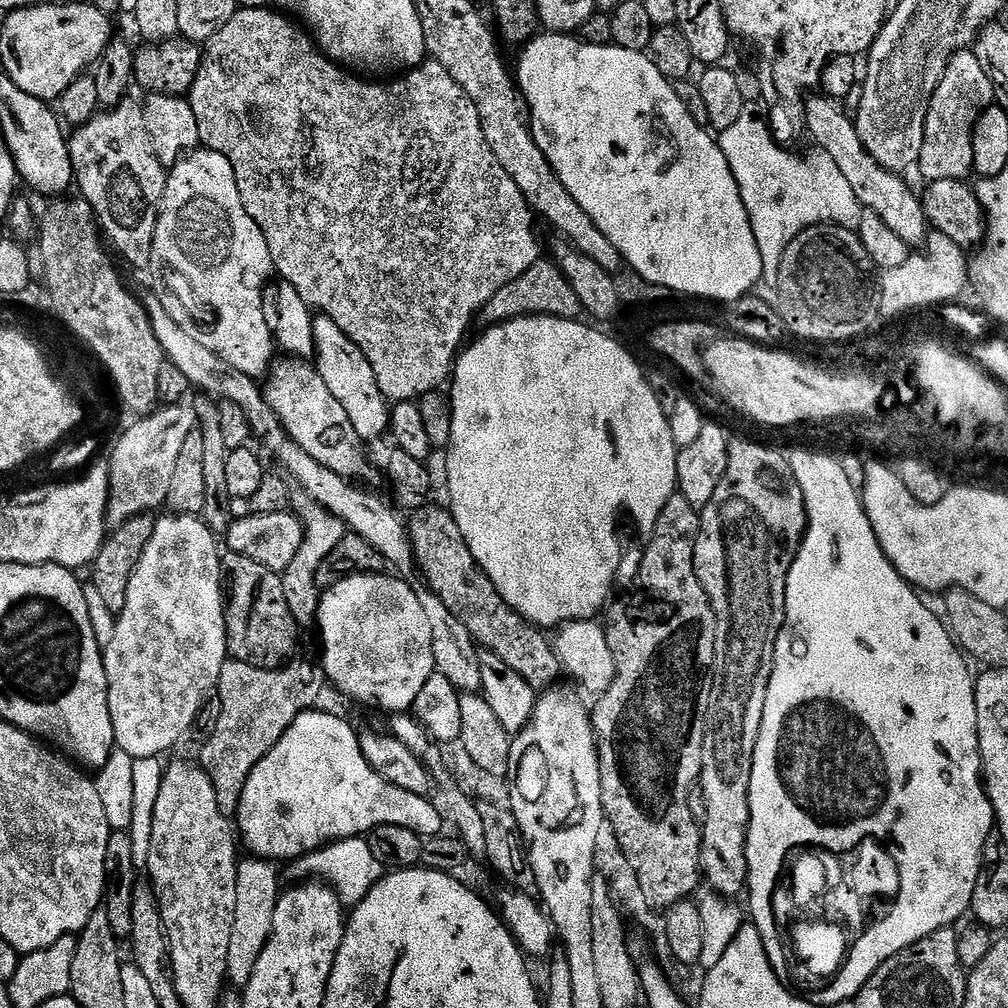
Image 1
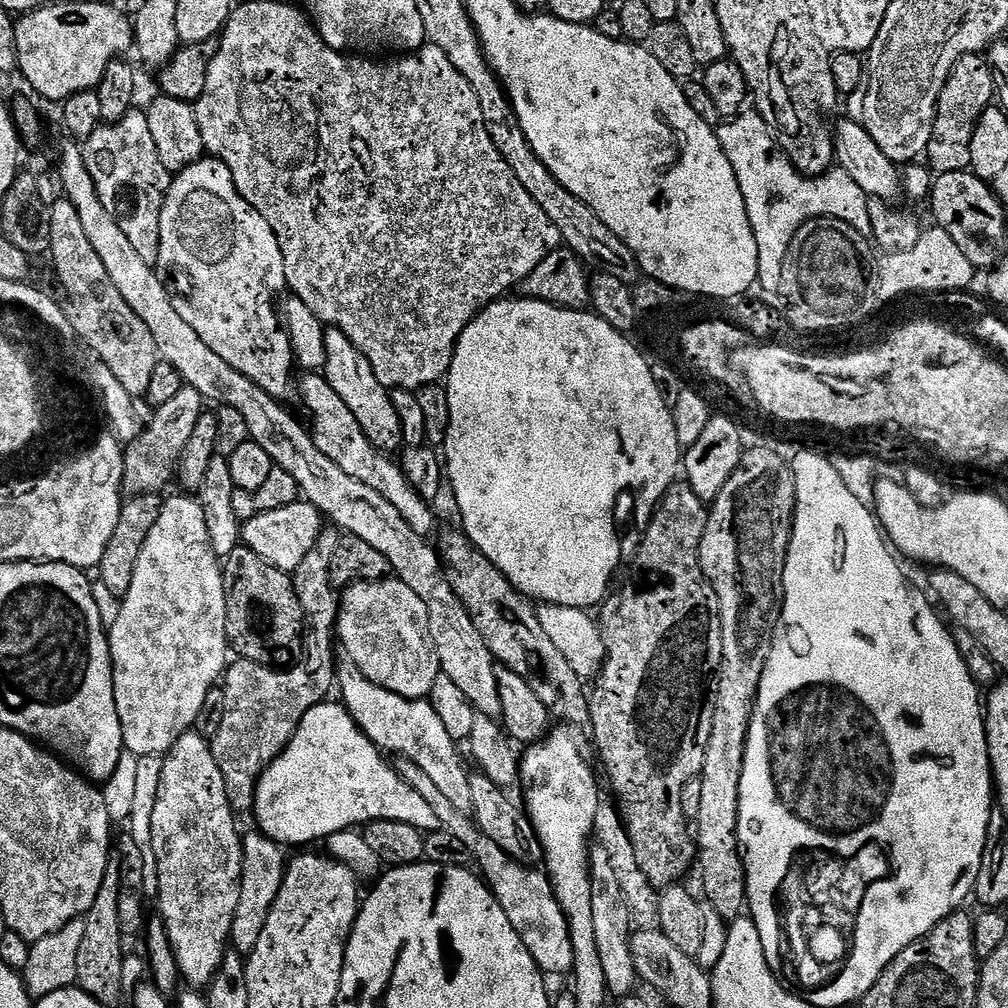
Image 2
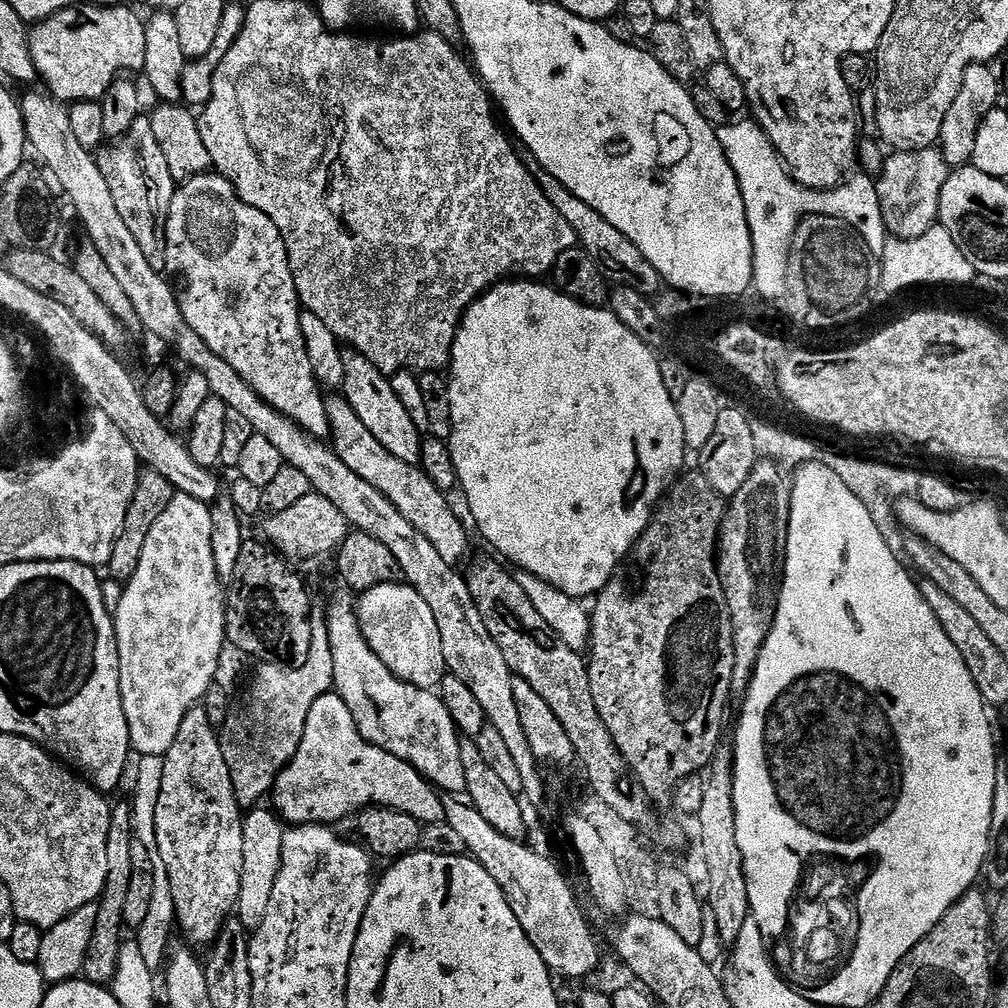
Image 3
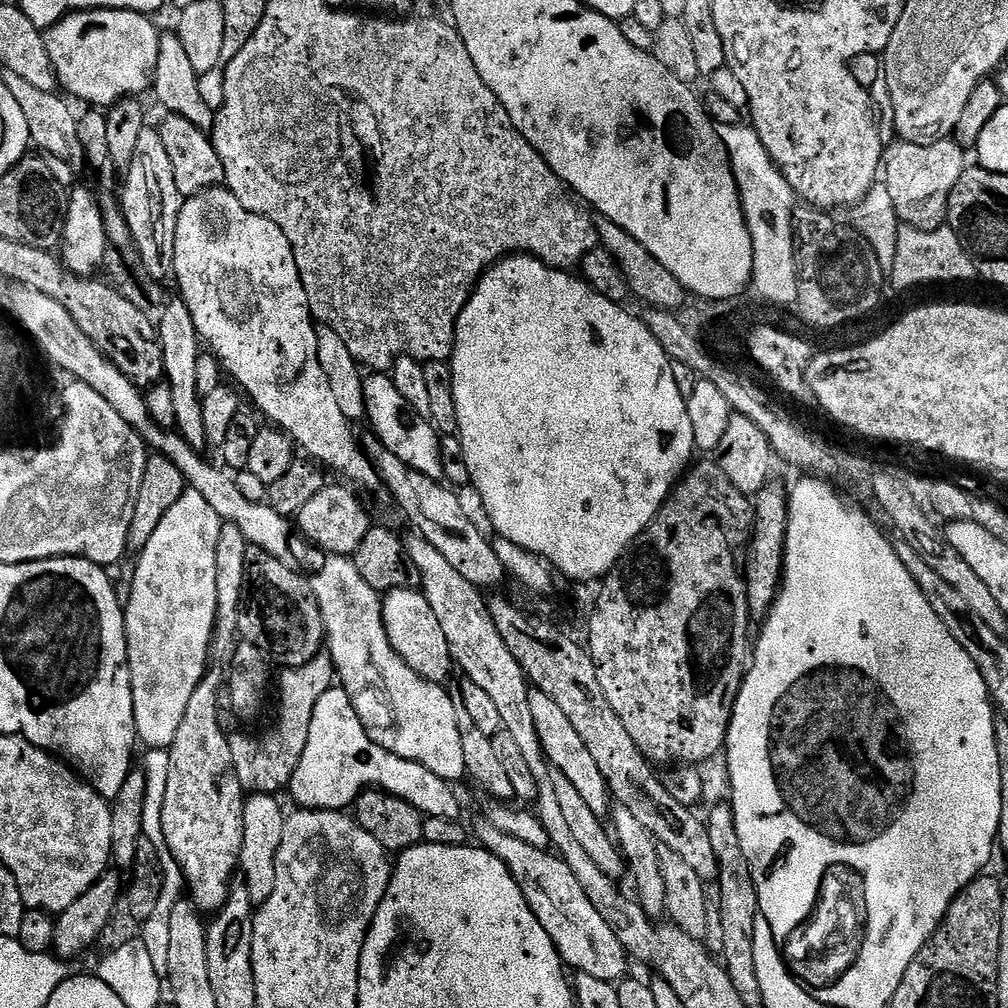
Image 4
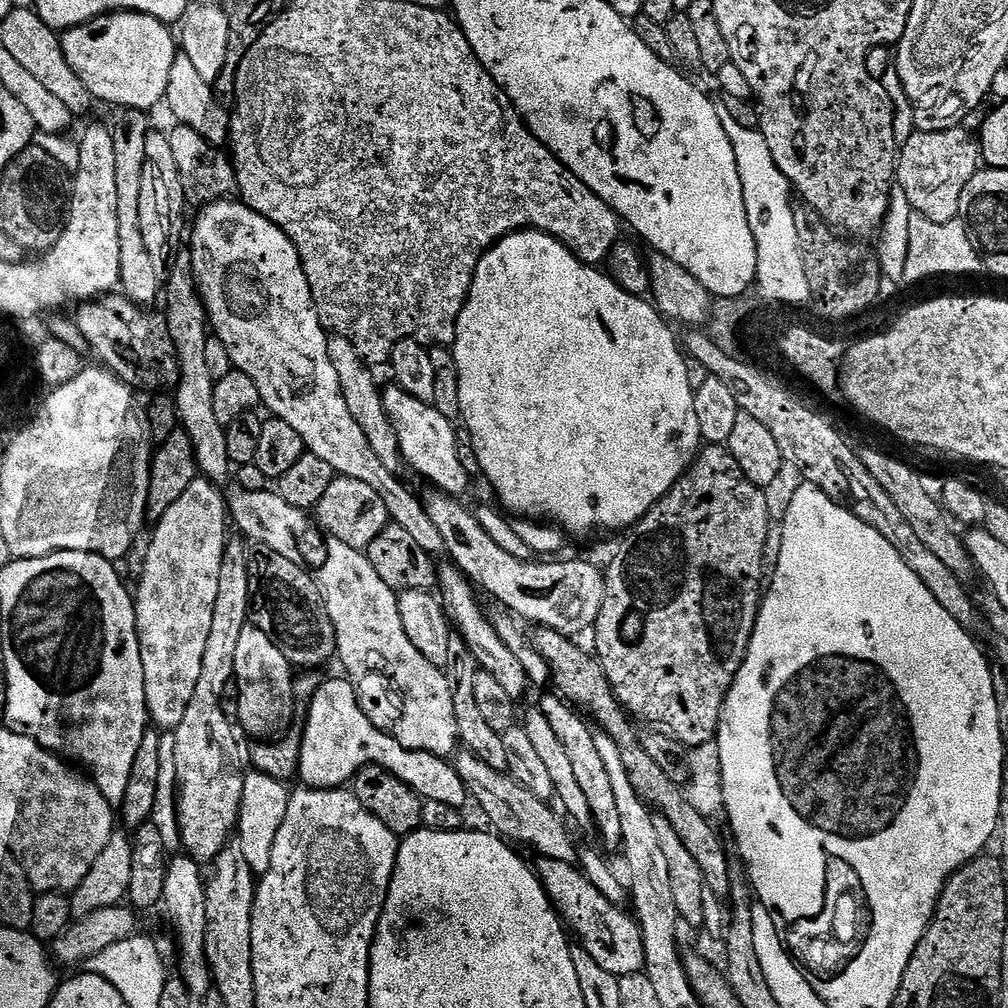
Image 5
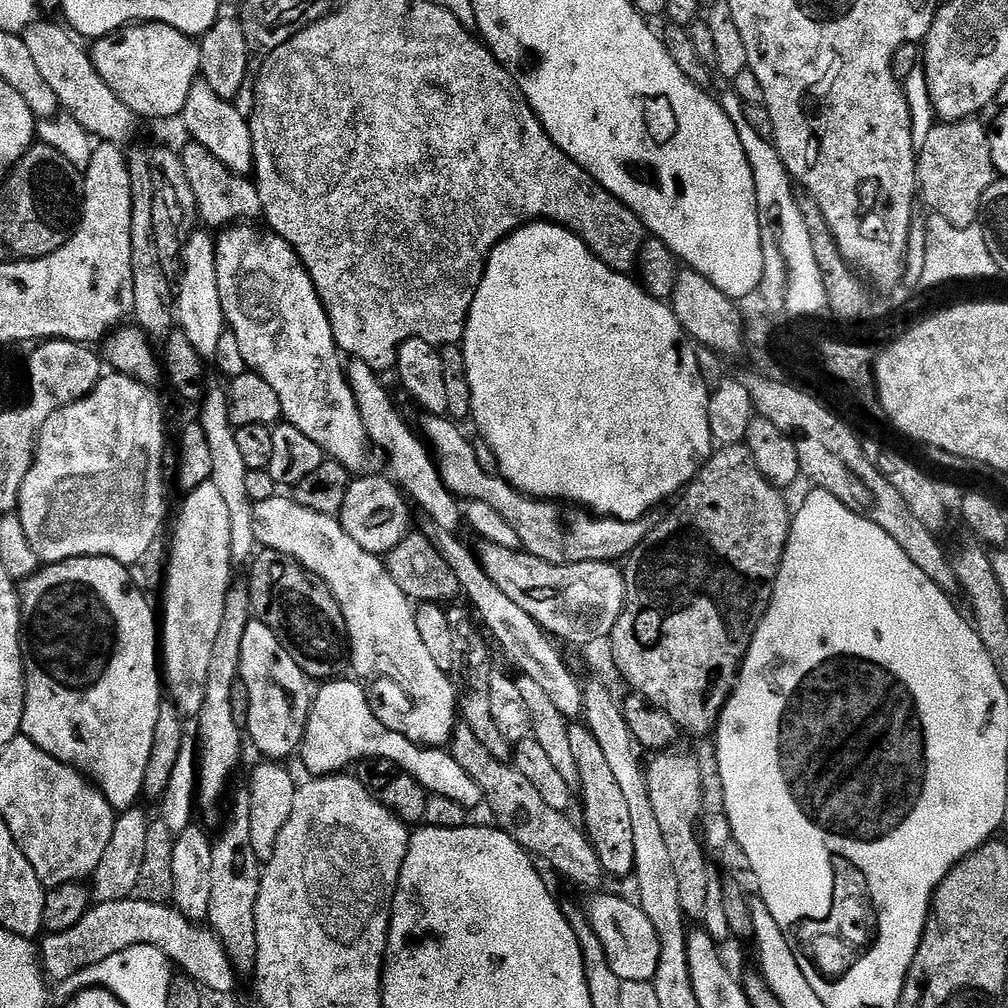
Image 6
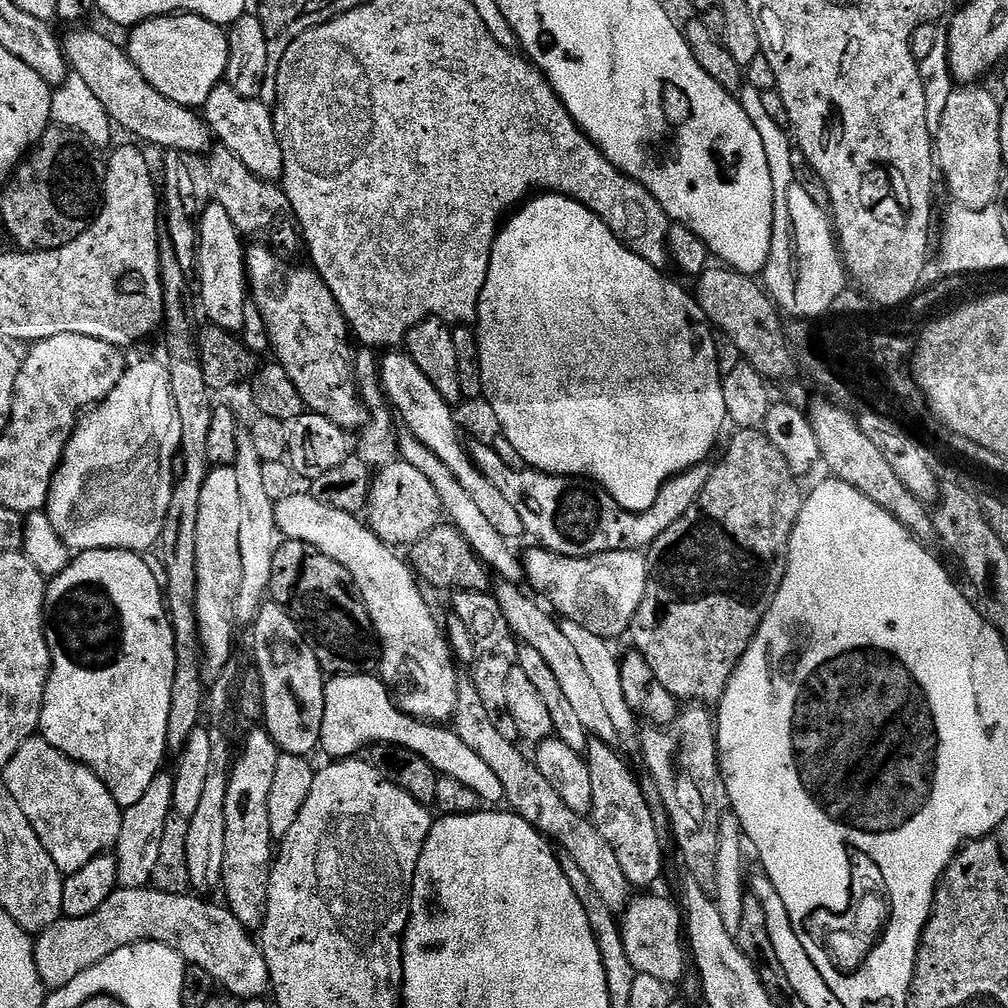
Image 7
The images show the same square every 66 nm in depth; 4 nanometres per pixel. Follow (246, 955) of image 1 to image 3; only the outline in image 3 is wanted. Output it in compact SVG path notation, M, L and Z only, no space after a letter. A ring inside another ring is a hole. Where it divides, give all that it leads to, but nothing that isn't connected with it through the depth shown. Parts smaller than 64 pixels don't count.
M257 806L243 817L242 830L242 882L236 899L235 915L243 928L255 930L266 916L270 894L282 866L282 842L286 831L279 815L271 807Z

